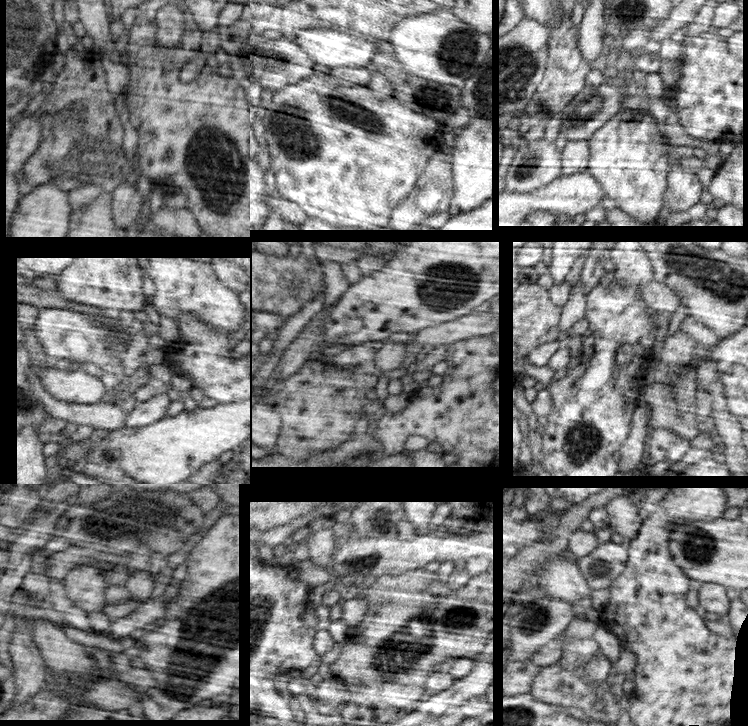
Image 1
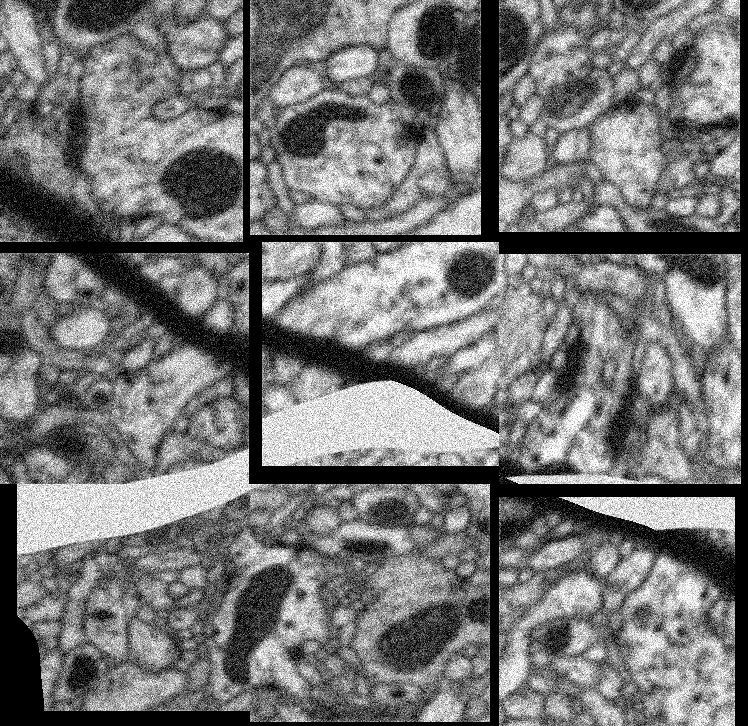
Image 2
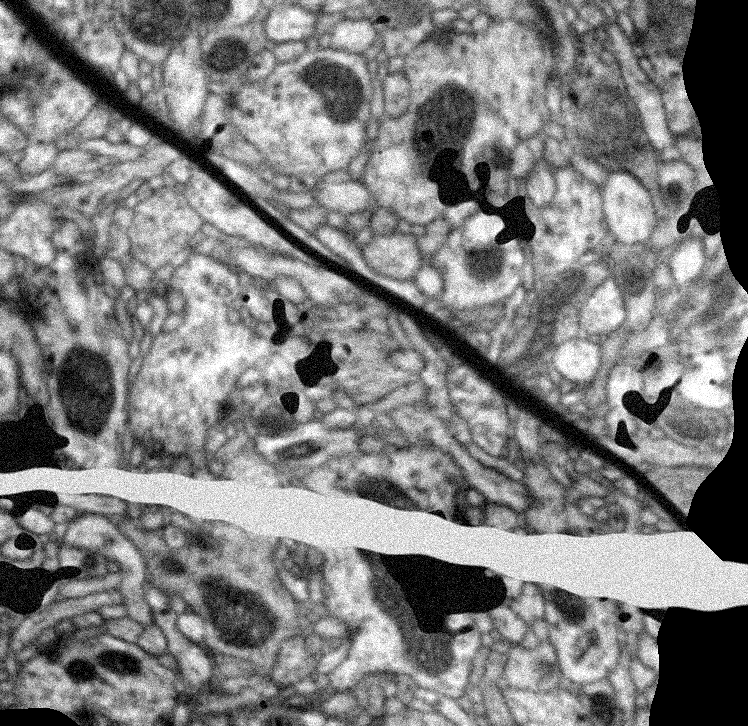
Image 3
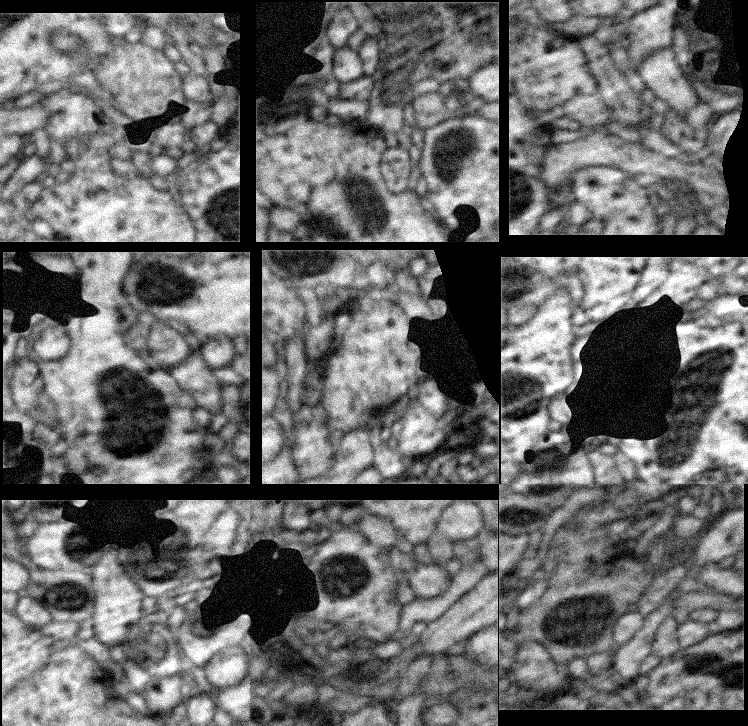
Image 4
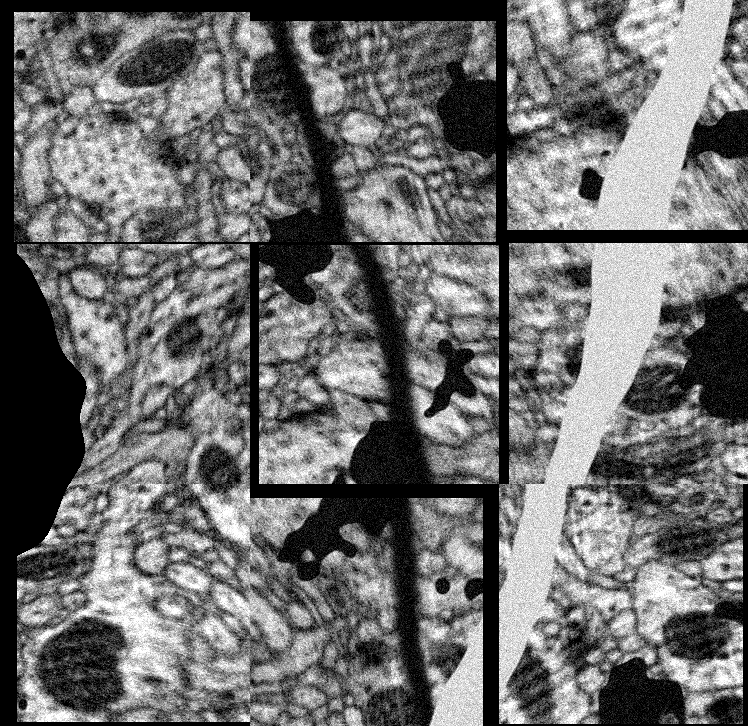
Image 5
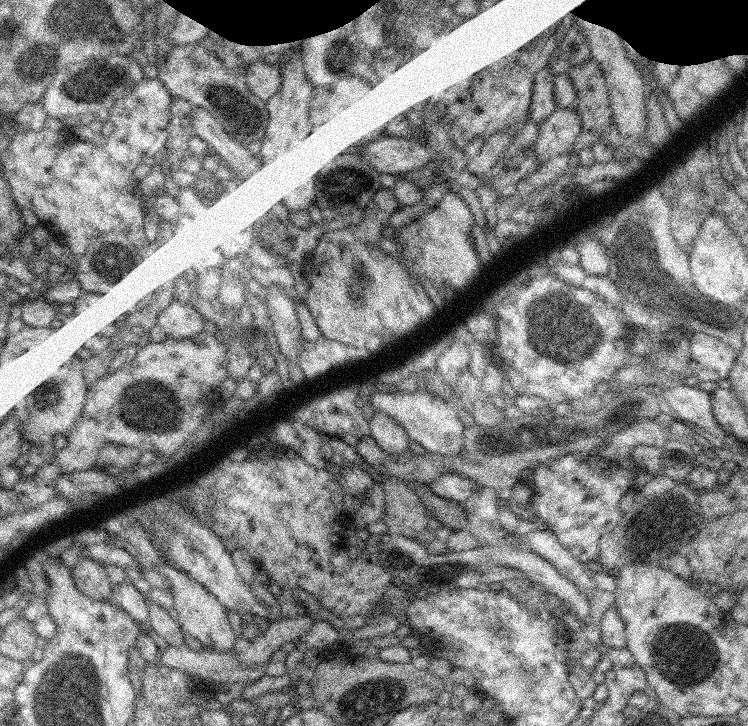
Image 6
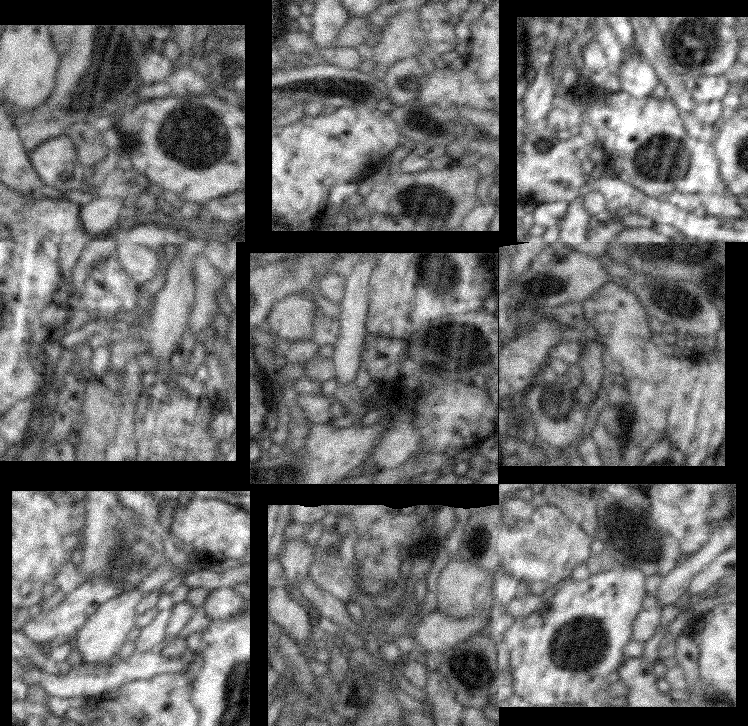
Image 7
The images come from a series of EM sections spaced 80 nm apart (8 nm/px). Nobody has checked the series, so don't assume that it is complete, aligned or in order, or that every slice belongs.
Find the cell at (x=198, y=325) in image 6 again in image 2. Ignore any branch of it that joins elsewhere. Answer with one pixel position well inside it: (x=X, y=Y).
(x=606, y=220)

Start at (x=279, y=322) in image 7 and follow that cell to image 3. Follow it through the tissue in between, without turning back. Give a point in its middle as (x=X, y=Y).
(x=344, y=199)

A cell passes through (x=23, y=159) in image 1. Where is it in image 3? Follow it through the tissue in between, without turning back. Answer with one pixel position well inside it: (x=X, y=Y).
(x=646, y=97)

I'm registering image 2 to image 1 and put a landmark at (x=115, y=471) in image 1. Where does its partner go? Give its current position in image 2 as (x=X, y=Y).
(x=109, y=418)

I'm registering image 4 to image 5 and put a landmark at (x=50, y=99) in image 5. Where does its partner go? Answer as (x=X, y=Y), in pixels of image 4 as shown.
(x=408, y=276)

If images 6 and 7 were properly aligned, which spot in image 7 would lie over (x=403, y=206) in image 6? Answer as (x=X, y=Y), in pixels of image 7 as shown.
(x=419, y=683)

